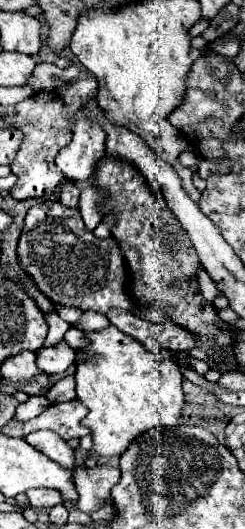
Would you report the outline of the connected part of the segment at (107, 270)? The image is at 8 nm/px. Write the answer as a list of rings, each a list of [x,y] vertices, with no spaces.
[[[50,199],[30,207],[18,241],[18,263],[54,303],[78,307],[82,311],[98,311],[102,315],[110,309],[128,313],[140,309],[130,293],[130,273],[120,243],[114,237],[98,239],[88,231],[76,207],[66,207]]]

